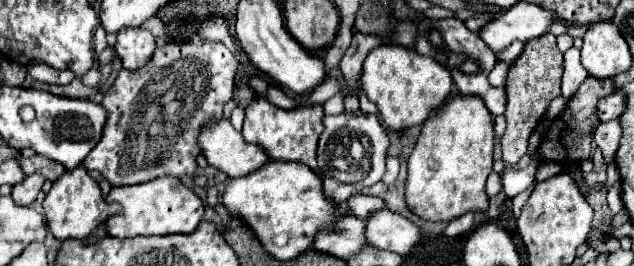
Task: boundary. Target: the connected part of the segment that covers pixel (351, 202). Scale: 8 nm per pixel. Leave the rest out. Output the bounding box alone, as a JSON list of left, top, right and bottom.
[348,195,386,219]

